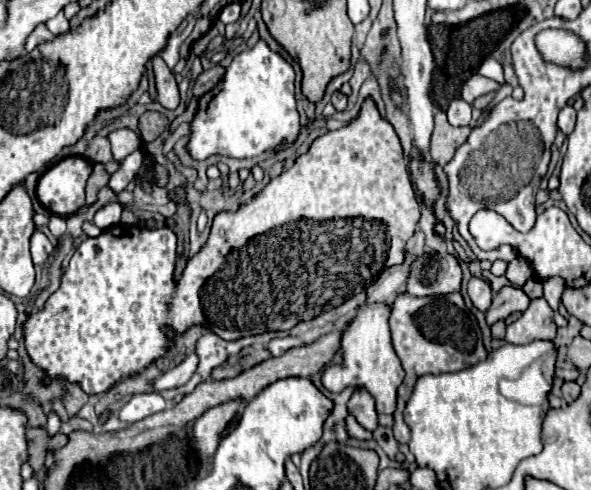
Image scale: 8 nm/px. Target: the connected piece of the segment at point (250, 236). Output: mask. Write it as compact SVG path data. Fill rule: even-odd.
M366 99L358 119L350 121L344 129L328 131L326 135L318 137L310 145L308 153L298 157L296 163L286 173L274 177L250 203L240 207L236 213L218 213L214 217L214 223L212 223L208 243L200 249L198 255L194 255L188 261L188 267L184 269L178 283L174 283L176 235L168 227L152 231L152 229L138 229L134 225L120 223L120 227L118 225L110 227L110 229L102 231L102 235L96 239L88 237L86 241L82 241L82 245L76 249L74 257L70 259L70 267L66 269L66 273L60 279L58 291L50 295L50 299L46 301L46 305L40 313L30 315L28 321L24 323L24 343L26 343L28 355L32 357L32 361L38 367L42 367L48 373L48 377L54 379L60 375L62 379L80 385L80 389L86 391L88 395L104 393L118 379L142 371L146 365L150 365L152 361L156 361L158 357L164 355L164 351L168 347L168 339L164 337L162 327L166 327L166 325L170 325L176 333L182 333L190 325L202 325L204 323L218 337L234 341L234 339L240 339L244 335L258 335L258 333L266 333L266 331L288 331L298 321L314 319L316 315L342 305L348 297L366 289L370 285L370 279L376 279L382 269L404 263L404 255L406 255L404 249L406 249L408 239L414 235L418 219L420 219L420 203L416 201L414 187L412 187L408 171L406 171L406 161L404 161L404 153L402 153L402 145L398 141L398 135L394 133L394 127L384 117L380 117L380 113L376 111L376 105L370 99Z

